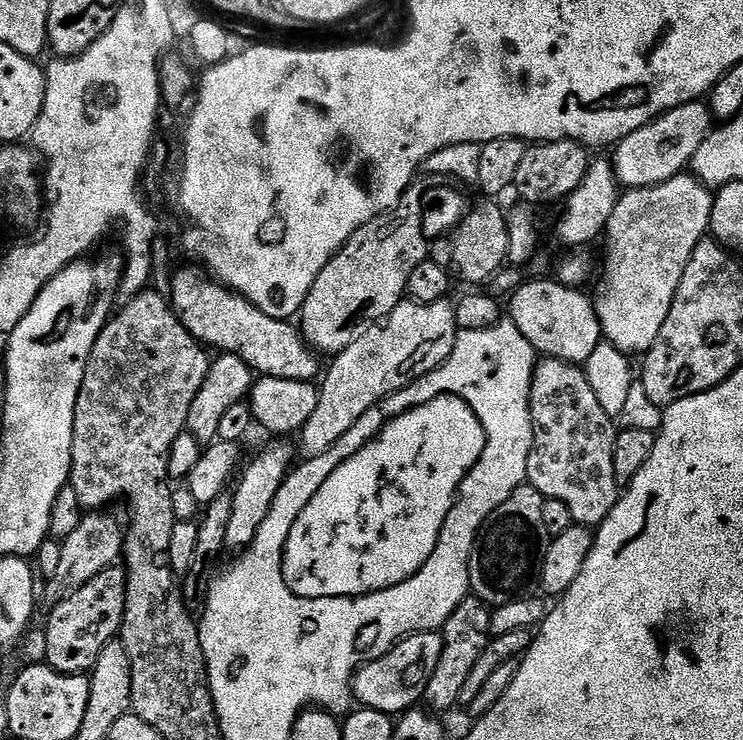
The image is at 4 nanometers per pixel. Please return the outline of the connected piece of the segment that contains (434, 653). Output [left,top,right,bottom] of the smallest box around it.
[352,631,444,714]

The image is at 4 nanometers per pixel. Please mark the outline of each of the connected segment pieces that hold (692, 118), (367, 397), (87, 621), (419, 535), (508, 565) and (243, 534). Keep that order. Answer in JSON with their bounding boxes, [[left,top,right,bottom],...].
[[610,102,714,189],[298,298,457,458],[43,566,126,673],[276,390,486,608],[468,482,550,606],[226,438,293,550]]

